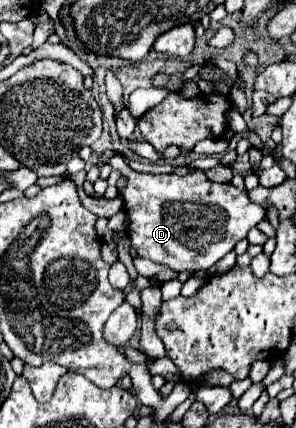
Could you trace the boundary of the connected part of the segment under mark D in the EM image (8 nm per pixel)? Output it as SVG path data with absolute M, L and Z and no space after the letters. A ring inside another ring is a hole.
M120 156L113 157L109 165L119 170L126 178L124 190L118 194L124 198L124 208L128 212L128 236L132 240L132 248L138 252L140 258L148 258L158 264L166 264L174 272L200 272L214 266L224 254L234 250L236 242L246 238L248 230L256 226L264 216L266 210L254 202L250 202L244 190L238 190L234 184L214 184L210 182L202 170L196 170L188 176L174 176L174 174L138 174L128 166Z

